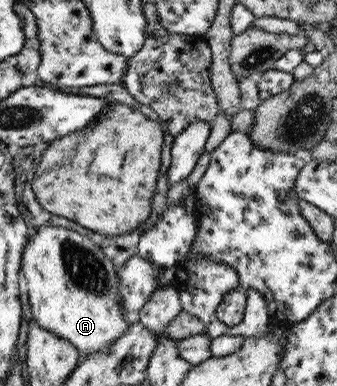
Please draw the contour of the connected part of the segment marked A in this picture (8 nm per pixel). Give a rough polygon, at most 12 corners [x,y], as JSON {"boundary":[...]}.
{"boundary":[[41,225],[21,251],[32,319],[86,355],[127,329],[118,268]]}

